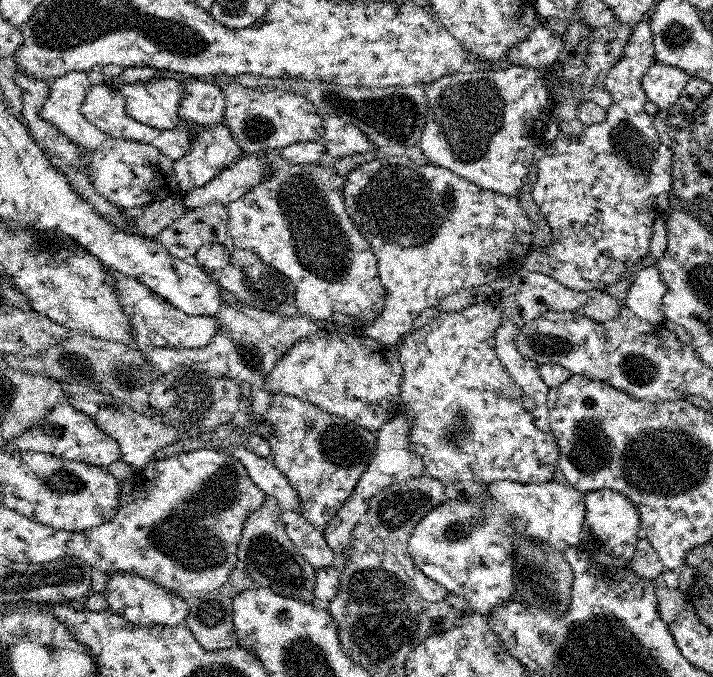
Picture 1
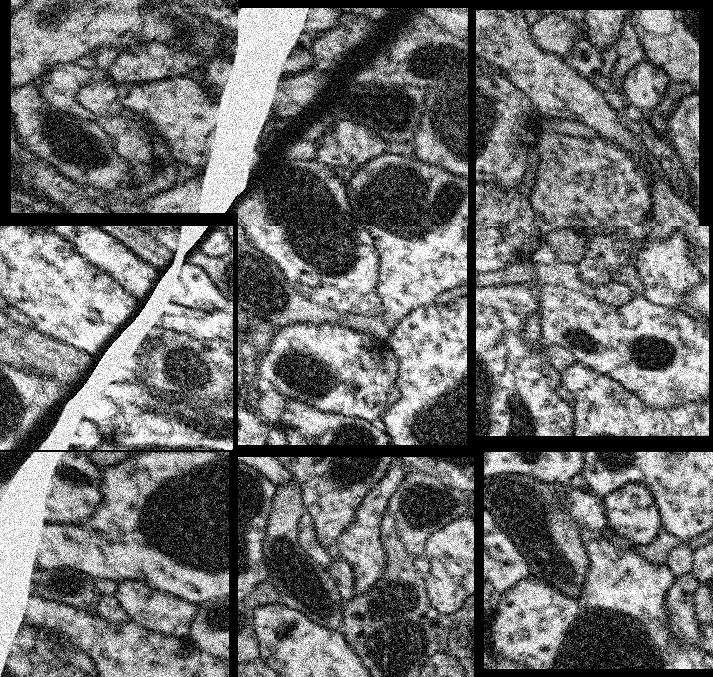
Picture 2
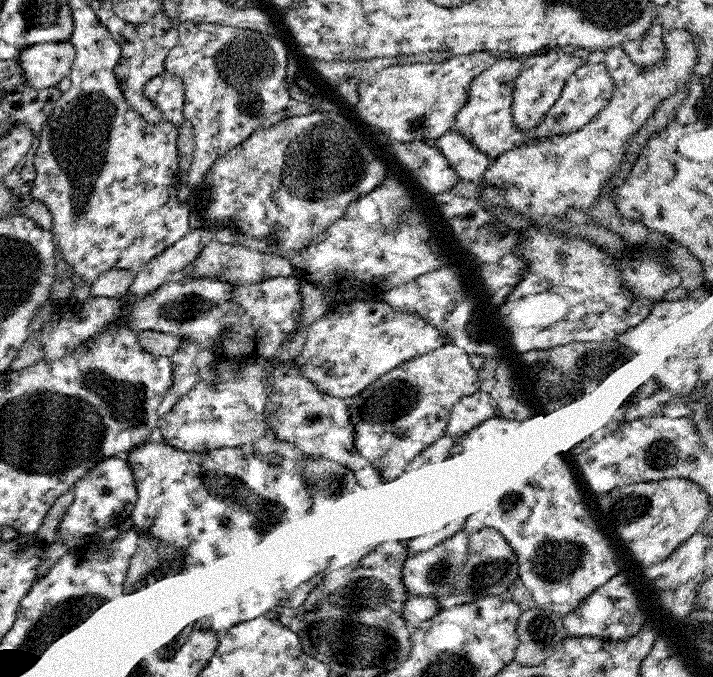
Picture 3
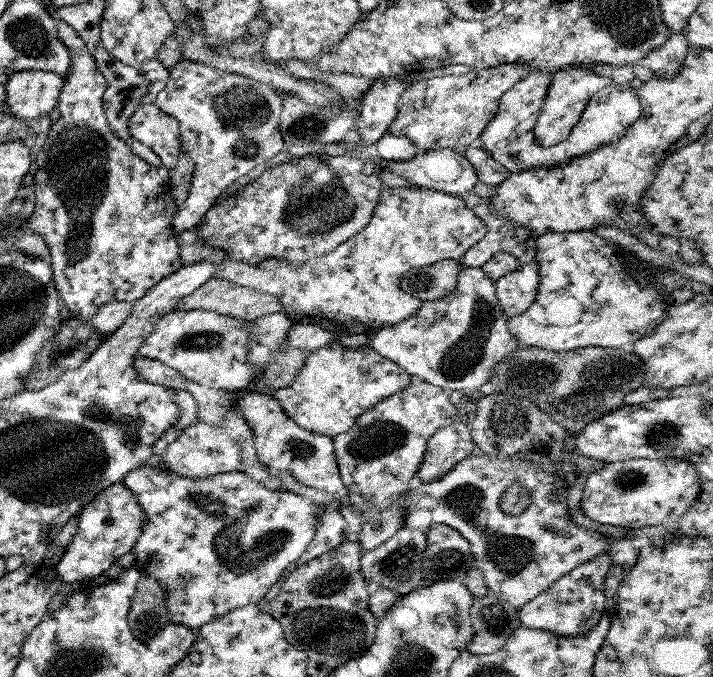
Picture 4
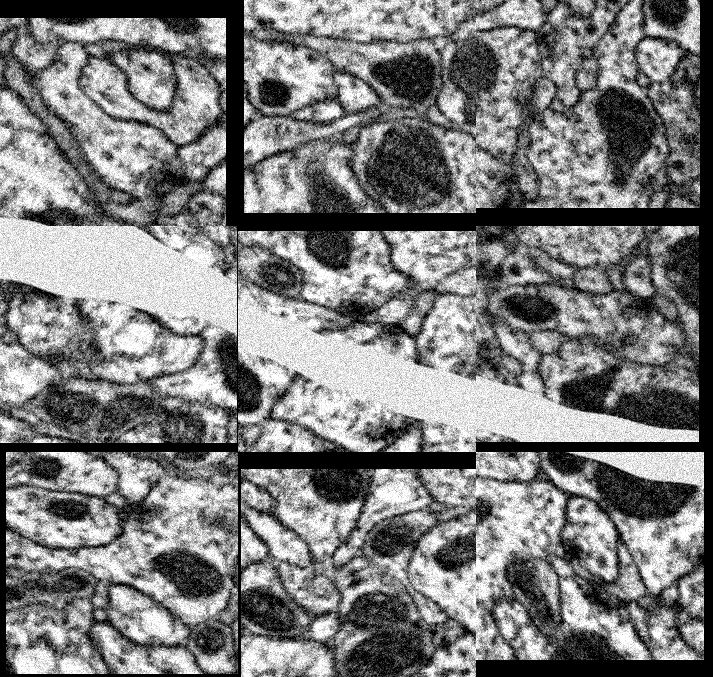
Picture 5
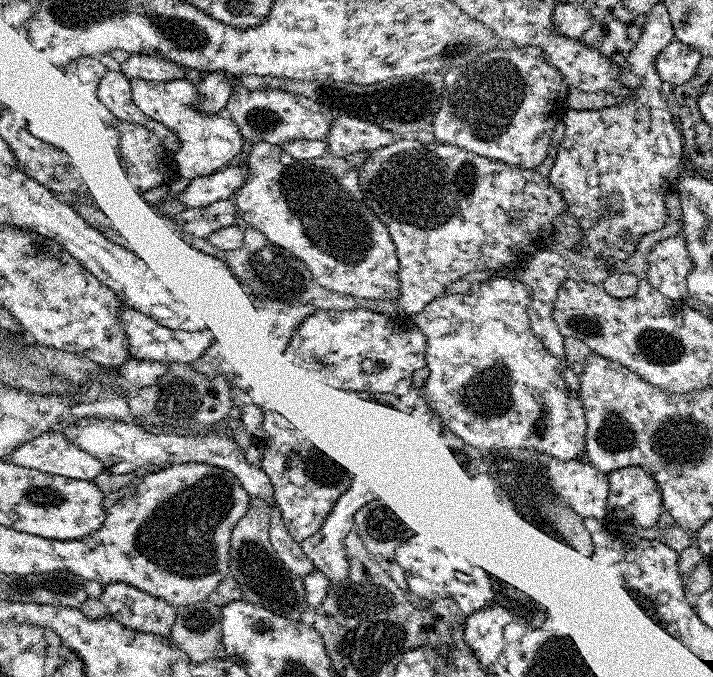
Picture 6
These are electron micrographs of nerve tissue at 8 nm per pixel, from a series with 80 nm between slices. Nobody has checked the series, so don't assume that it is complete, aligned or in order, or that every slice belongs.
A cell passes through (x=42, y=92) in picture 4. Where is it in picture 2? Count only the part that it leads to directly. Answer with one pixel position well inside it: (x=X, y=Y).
(x=645, y=87)

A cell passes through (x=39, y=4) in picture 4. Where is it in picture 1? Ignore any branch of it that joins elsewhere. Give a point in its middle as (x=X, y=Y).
(x=681, y=39)

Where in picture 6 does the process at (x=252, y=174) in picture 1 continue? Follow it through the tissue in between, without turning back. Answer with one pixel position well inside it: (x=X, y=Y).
(x=205, y=191)

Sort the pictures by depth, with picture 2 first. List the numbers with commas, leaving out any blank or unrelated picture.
2, 6, 1, 5, 3, 4

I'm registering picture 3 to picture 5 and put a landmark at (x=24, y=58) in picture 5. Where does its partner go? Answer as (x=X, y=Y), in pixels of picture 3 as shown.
(x=664, y=65)

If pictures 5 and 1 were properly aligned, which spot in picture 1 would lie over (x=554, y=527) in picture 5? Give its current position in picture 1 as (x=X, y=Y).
(x=570, y=523)

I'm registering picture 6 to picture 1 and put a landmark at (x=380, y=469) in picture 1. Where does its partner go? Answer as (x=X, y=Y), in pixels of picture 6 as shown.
(x=360, y=490)

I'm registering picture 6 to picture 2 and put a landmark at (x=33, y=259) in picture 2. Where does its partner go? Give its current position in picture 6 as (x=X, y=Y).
(x=40, y=270)

